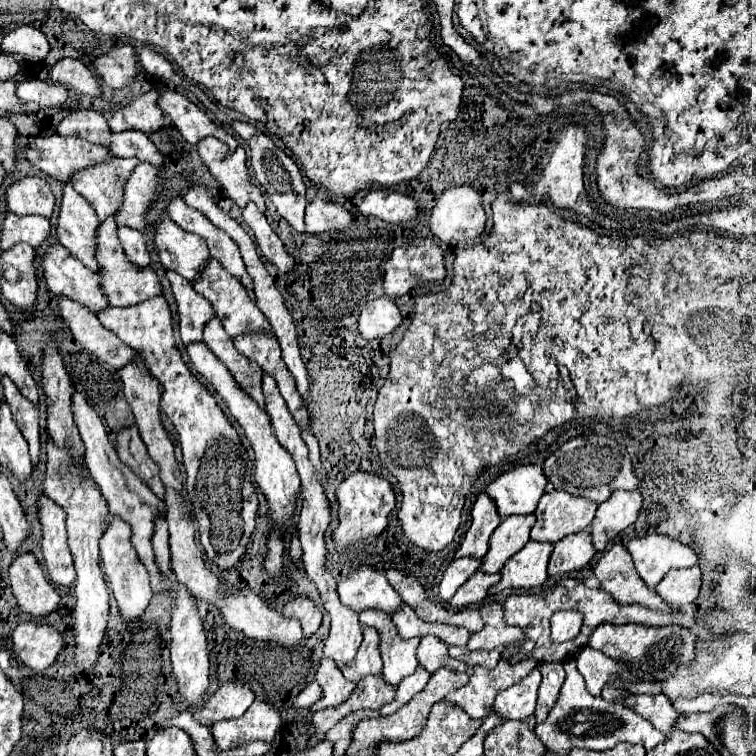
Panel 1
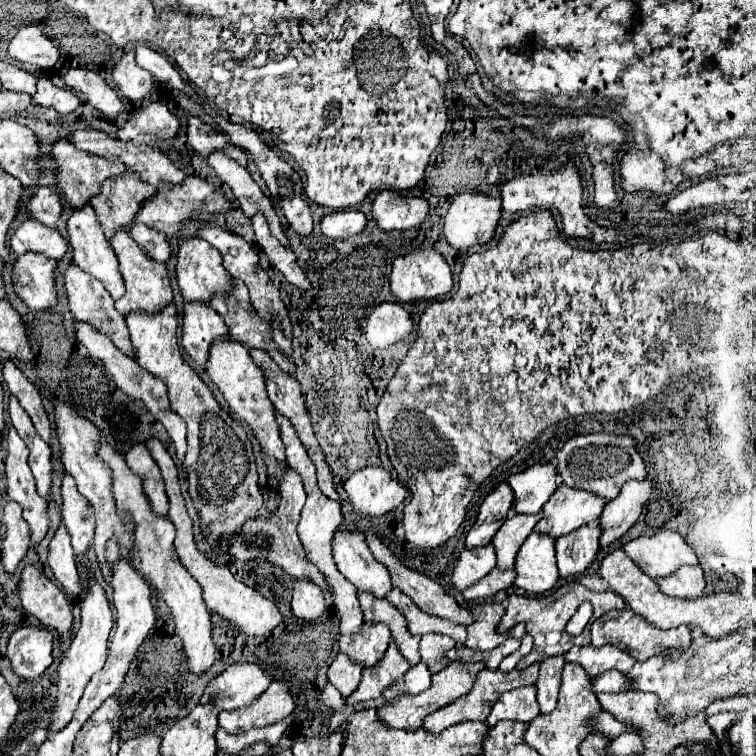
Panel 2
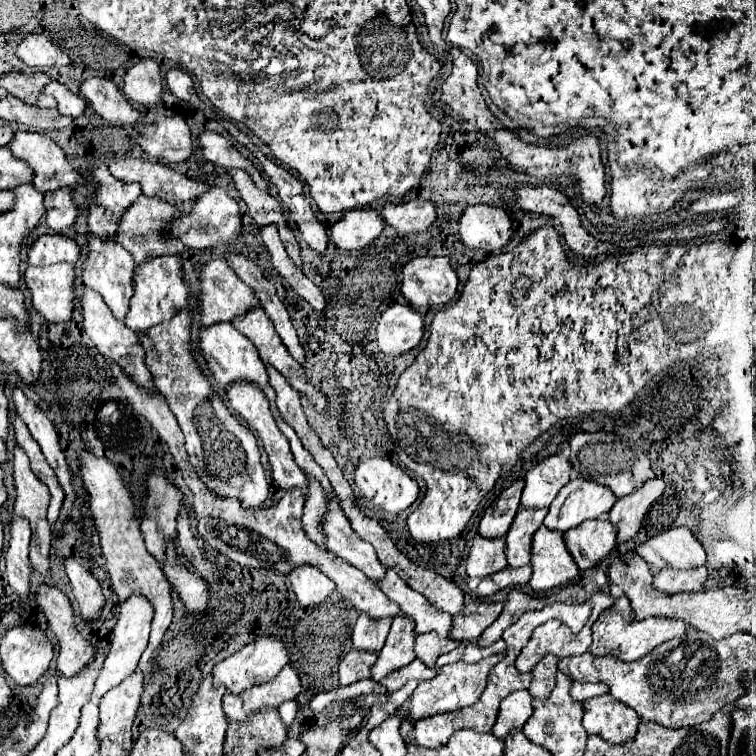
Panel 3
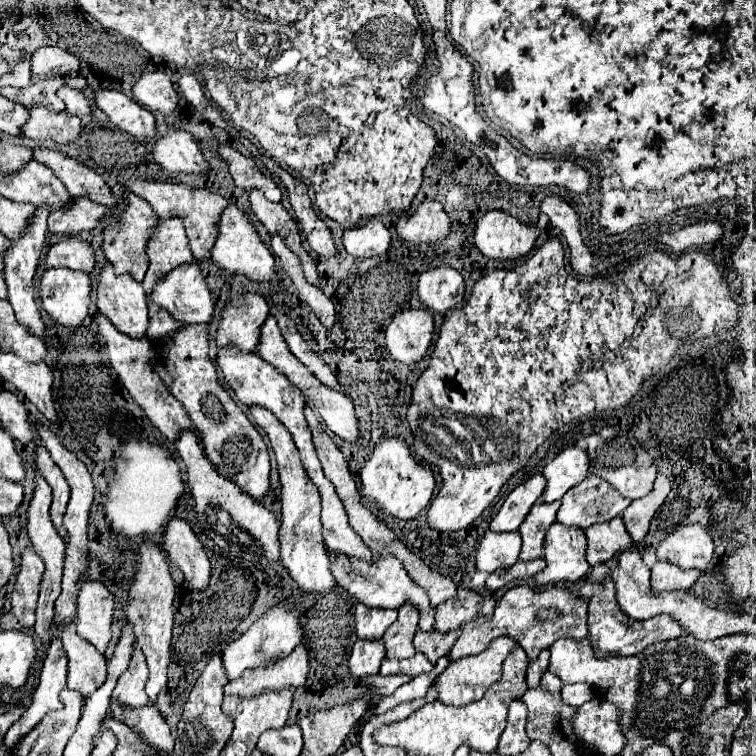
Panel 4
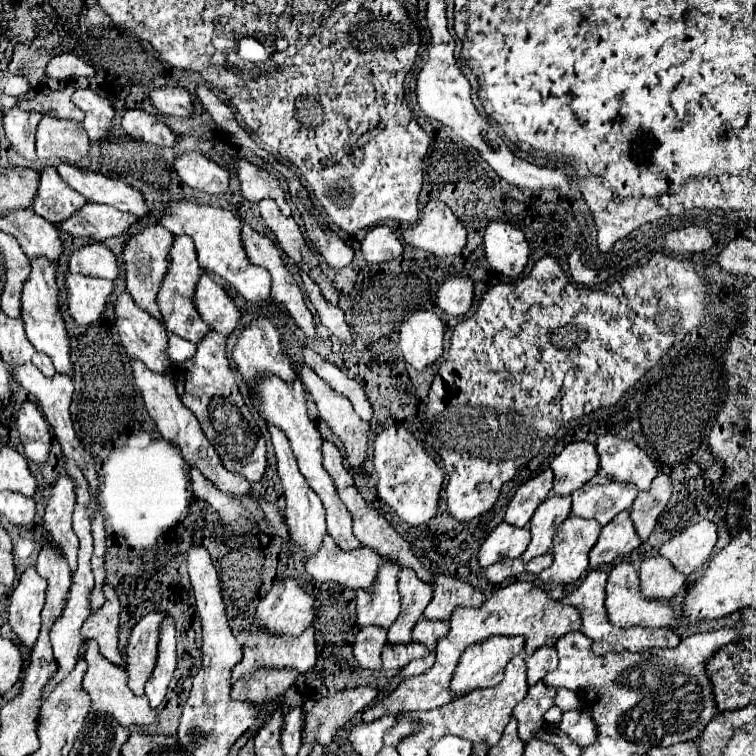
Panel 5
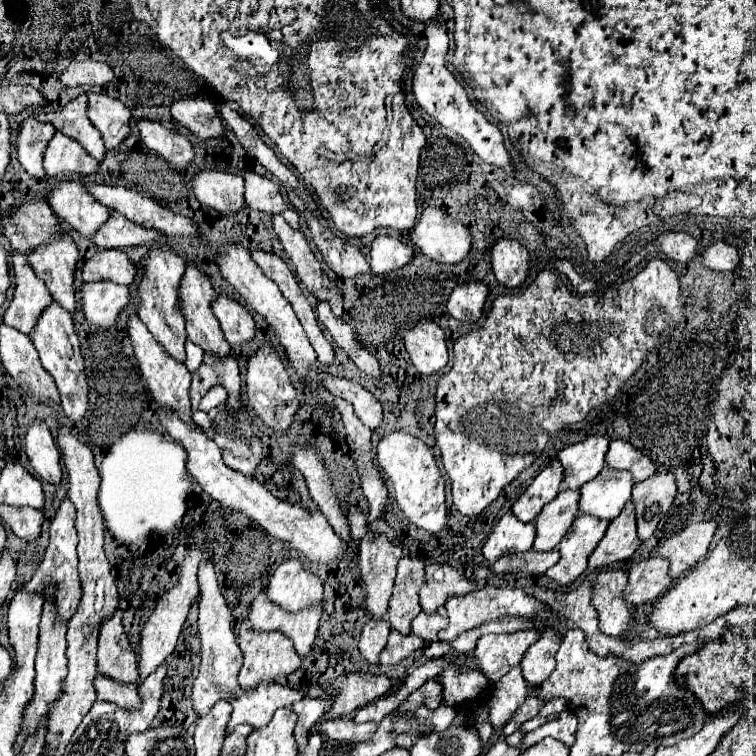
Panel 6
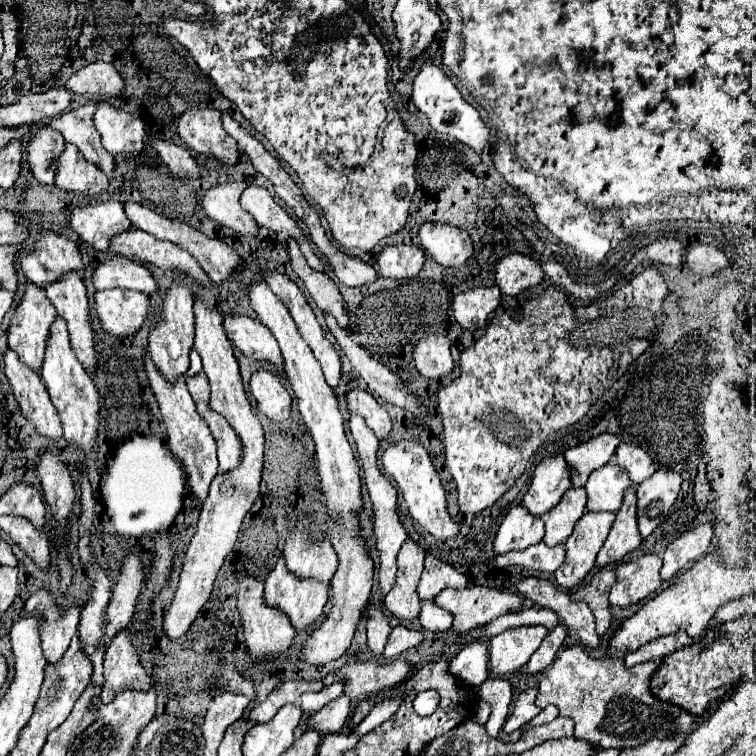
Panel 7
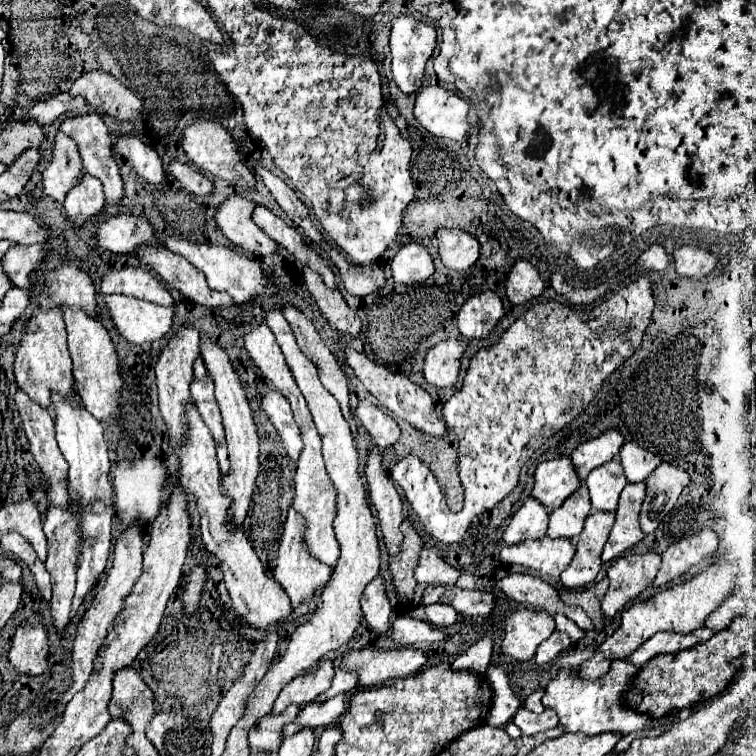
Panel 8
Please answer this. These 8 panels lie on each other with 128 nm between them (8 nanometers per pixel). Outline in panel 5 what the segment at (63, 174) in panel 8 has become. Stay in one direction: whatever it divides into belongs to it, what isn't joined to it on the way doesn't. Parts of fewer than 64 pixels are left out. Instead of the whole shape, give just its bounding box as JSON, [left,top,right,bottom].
[4,106,42,164]

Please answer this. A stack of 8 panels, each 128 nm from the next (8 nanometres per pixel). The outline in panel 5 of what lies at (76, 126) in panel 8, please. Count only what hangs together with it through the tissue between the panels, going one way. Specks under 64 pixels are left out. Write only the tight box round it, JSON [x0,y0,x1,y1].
[20,86,84,124]

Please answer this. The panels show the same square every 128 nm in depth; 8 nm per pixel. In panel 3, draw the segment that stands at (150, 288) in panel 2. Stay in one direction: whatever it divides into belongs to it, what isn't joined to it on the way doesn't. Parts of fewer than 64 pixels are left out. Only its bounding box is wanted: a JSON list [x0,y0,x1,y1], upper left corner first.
[126,256,190,332]

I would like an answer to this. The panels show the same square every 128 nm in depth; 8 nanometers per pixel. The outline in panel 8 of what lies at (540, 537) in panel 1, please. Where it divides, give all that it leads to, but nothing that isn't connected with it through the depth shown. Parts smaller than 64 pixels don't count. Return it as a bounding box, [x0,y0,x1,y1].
[586,458,628,512]

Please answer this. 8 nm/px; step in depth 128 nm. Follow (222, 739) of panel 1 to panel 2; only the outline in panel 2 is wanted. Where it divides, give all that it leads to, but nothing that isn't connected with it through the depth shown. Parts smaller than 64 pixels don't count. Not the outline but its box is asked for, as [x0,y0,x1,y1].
[218,680,296,734]

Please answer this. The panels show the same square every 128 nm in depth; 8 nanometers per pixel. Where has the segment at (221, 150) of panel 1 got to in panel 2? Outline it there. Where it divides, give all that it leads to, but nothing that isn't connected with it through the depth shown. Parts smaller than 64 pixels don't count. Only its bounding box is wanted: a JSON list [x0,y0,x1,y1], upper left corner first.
[208,152,290,246]

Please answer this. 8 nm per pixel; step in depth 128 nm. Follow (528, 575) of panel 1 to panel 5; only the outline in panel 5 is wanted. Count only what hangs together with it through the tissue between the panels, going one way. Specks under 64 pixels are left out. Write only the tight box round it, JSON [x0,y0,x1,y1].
[540,516,602,584]

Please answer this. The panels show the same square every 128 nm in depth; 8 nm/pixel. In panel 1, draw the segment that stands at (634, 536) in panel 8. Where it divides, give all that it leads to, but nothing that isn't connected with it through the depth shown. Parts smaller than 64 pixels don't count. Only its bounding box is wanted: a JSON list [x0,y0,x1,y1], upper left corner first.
[548,530,596,576]

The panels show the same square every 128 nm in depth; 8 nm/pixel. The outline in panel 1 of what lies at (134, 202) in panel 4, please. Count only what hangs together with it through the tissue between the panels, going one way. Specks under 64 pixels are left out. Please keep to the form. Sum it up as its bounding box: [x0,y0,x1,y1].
[24,136,114,184]

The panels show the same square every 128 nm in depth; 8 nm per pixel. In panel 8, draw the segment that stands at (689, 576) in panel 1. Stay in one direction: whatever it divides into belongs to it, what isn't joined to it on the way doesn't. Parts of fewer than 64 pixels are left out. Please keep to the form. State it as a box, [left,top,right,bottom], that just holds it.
[602,552,660,618]

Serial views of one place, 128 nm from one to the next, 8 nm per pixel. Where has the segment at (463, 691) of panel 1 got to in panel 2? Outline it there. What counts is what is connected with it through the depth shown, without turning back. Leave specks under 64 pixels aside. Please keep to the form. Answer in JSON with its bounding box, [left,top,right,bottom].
[424,664,538,734]

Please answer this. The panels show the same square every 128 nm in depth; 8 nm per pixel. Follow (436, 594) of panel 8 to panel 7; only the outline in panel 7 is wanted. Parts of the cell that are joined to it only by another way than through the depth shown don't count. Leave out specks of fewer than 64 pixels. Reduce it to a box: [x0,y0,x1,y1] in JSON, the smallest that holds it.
[434,586,524,632]

